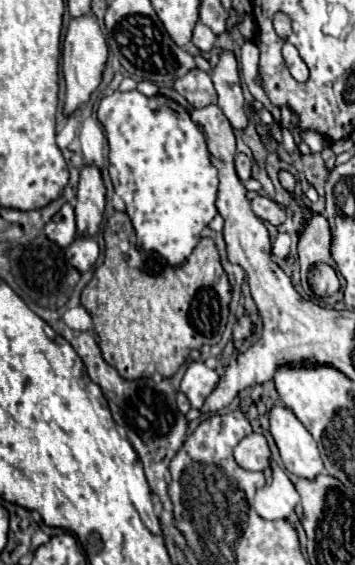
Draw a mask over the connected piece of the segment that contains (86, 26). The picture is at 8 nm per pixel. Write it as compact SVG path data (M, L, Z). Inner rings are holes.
M82 16L82 18L72 18L68 32L64 36L64 46L62 46L62 70L64 70L64 80L66 80L66 102L64 102L64 116L74 114L80 110L90 100L90 94L100 86L102 74L106 70L106 58L108 58L108 46L106 40L94 20L94 16Z

